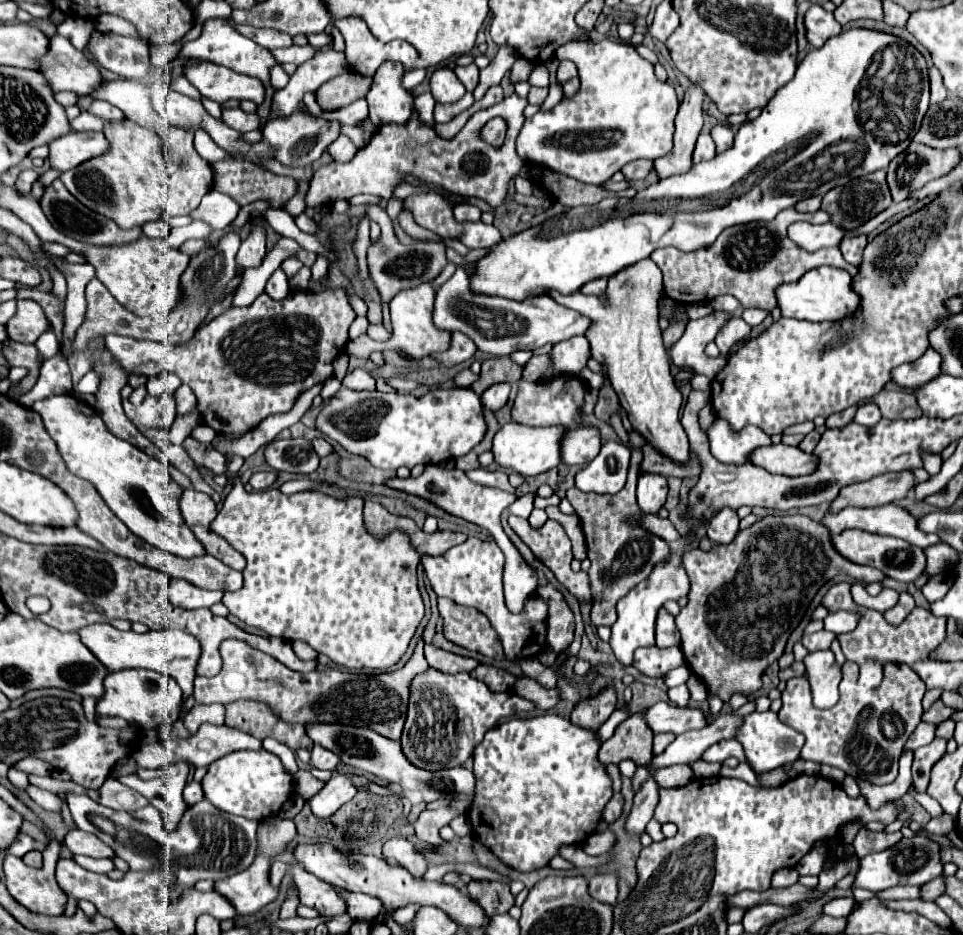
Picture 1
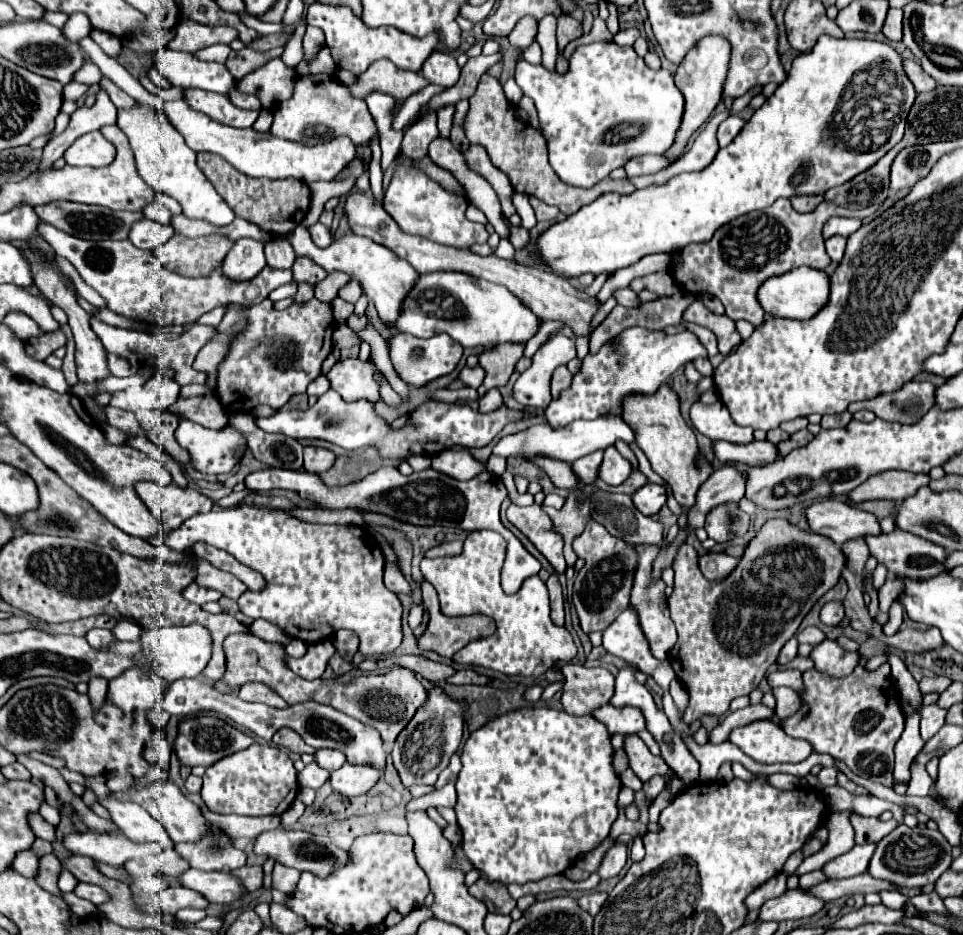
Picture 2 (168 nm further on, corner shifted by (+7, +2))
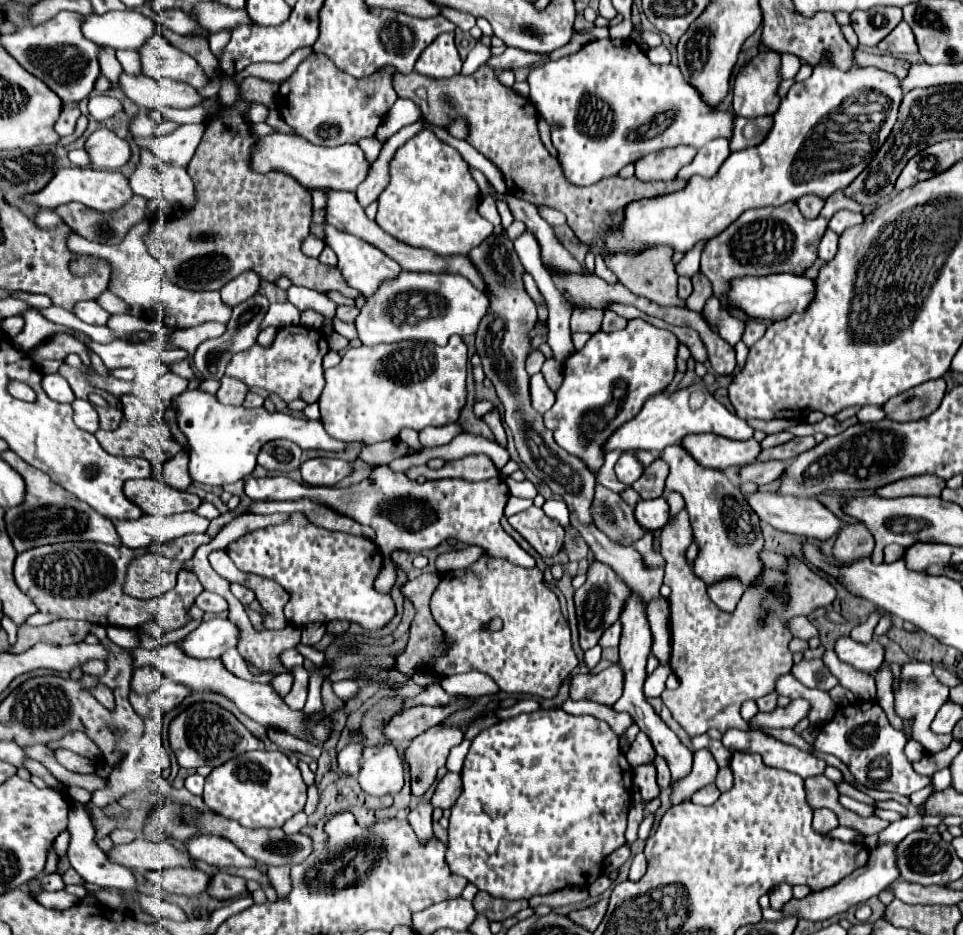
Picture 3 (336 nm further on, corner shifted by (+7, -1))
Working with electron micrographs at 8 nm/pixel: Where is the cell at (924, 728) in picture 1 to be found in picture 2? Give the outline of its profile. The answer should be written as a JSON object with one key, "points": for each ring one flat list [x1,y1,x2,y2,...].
{"points":[[924,705,922,707,922,721,920,721,920,735,924,741,928,741,932,735,938,733,938,729,944,725,946,711,936,705]]}

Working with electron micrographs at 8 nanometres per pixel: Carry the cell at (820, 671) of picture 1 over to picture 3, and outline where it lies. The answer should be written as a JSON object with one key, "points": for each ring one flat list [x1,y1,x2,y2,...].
{"points":[[840,638,834,650,842,662,848,662,864,672,876,672,884,662,884,654,886,654,884,646,878,644,876,640,868,644,860,644,852,638]]}

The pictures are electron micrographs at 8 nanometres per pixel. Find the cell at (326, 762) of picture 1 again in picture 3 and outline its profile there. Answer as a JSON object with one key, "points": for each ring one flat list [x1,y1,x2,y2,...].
{"points":[[348,744,340,754,338,754,338,768,344,774,358,774,362,766,362,746,360,744]]}

